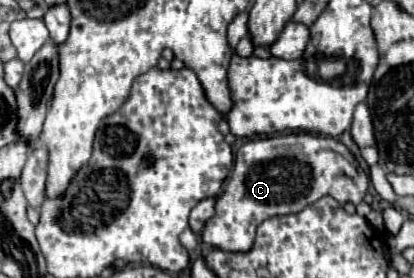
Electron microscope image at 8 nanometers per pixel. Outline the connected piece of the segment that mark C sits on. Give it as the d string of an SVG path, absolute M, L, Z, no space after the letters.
M310 132L256 138L238 148L234 168L216 198L214 216L202 230L202 240L228 252L246 252L252 248L256 228L264 218L298 214L322 196L332 196L340 204L360 204L366 190L368 174L358 166L350 150L332 136L328 136L328 146L326 136Z

